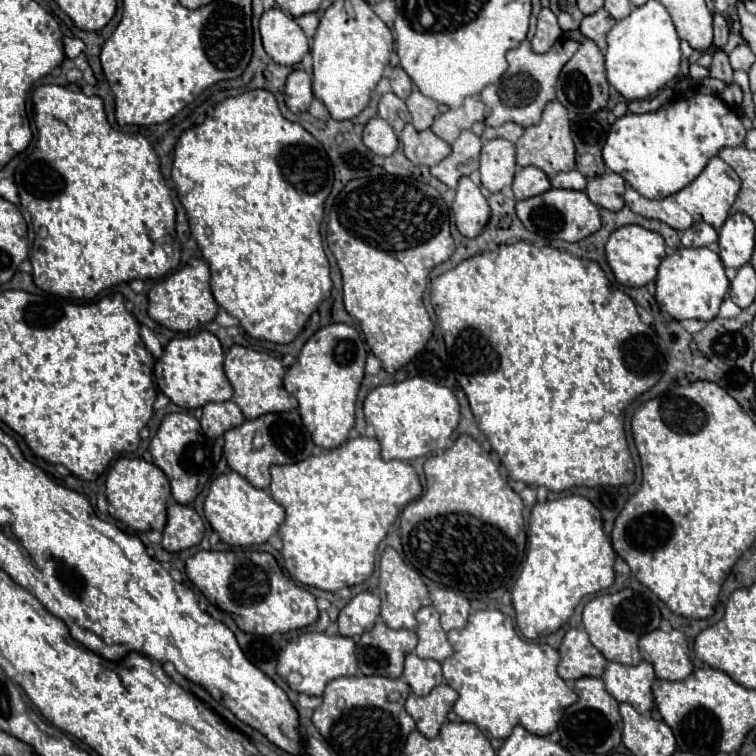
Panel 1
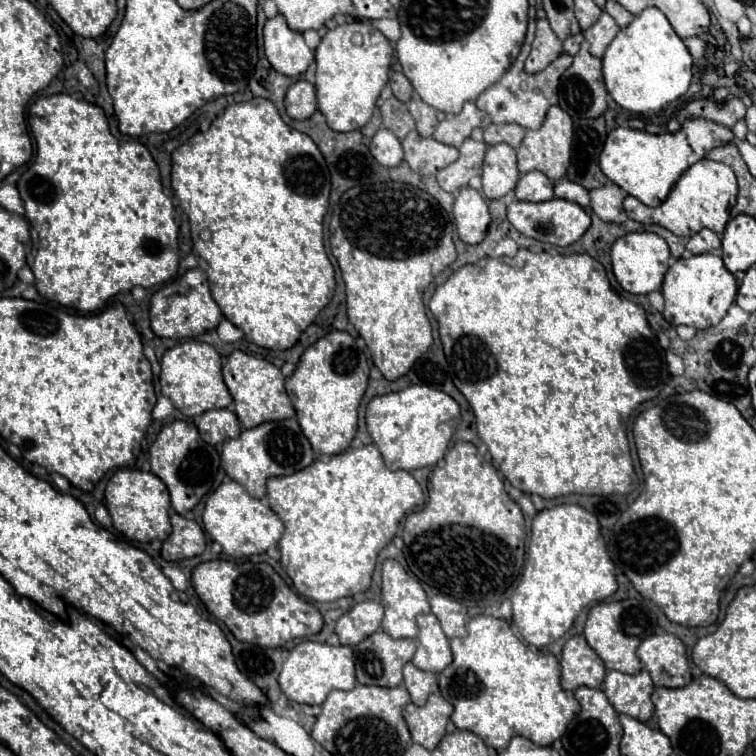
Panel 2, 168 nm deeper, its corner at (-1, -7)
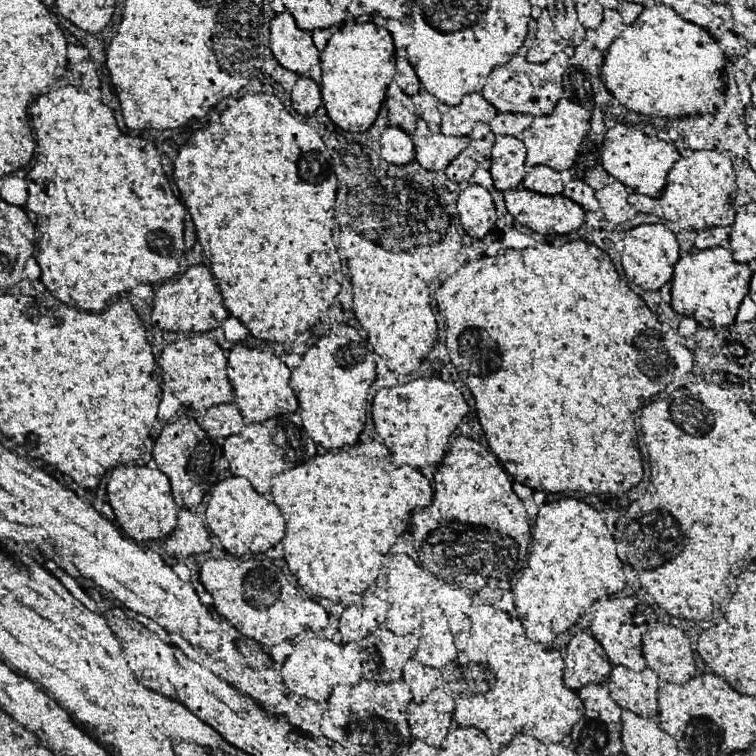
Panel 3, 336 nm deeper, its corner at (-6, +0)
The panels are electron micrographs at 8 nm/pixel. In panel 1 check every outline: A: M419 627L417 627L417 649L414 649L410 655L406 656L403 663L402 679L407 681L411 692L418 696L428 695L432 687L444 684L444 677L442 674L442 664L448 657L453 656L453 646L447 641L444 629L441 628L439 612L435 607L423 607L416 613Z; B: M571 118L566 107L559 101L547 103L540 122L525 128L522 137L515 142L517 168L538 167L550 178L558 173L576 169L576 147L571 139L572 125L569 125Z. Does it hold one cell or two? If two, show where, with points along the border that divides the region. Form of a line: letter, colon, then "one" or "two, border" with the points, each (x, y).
A: two, border (414, 651), (421, 658), (433, 658), (441, 664)
B: one

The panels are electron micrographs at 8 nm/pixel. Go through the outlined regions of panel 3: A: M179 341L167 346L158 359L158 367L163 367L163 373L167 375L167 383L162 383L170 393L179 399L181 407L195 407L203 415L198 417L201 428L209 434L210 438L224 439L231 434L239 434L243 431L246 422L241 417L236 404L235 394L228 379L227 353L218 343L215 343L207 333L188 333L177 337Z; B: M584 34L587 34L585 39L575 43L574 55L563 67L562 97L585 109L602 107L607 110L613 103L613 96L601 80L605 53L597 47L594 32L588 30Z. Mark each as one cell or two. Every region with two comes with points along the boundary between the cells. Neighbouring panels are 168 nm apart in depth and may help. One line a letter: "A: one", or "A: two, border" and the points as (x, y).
A: two, border (233, 403), (212, 404), (200, 411)
B: one

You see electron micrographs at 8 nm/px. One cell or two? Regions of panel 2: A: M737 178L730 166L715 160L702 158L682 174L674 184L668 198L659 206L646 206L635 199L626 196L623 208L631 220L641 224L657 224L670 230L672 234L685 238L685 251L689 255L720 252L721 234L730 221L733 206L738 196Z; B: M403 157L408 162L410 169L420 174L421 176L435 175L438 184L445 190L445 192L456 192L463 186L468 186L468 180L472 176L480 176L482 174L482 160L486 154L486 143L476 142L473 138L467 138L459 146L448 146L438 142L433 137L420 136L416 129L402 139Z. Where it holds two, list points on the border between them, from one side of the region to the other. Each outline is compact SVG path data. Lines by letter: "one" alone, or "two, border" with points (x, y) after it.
A: two, border (720, 235), (707, 227), (702, 227), (685, 239)
B: two, border (457, 148), (457, 157), (434, 174)

